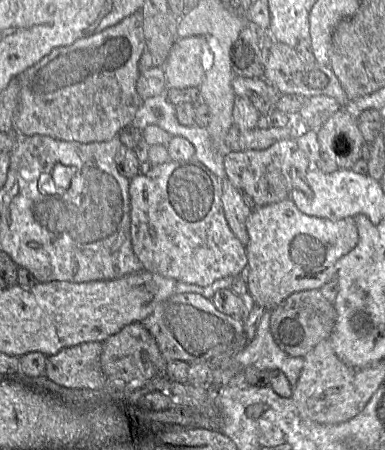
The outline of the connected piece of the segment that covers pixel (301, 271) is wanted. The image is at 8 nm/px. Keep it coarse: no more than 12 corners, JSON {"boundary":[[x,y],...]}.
{"boundary":[[288,198],[246,220],[250,297],[320,289],[358,243],[353,218]]}

